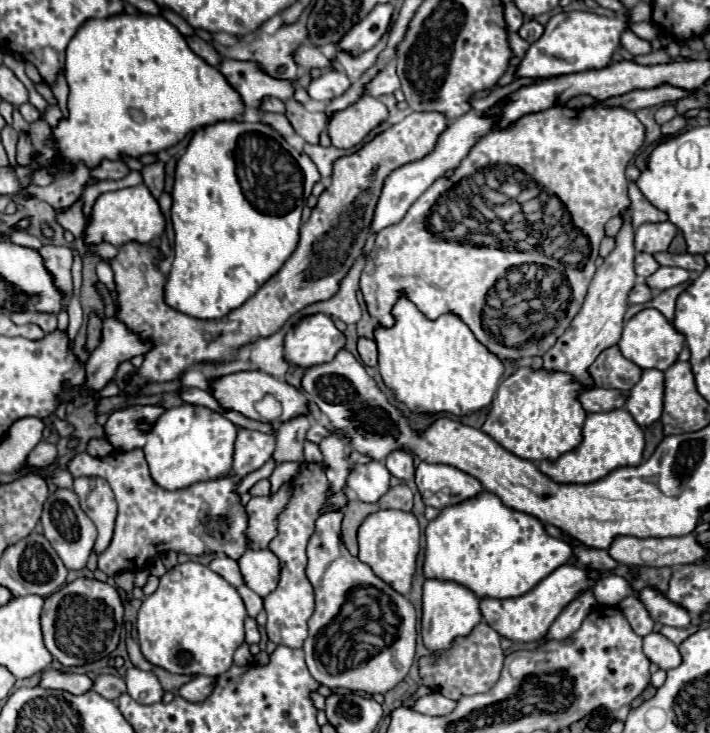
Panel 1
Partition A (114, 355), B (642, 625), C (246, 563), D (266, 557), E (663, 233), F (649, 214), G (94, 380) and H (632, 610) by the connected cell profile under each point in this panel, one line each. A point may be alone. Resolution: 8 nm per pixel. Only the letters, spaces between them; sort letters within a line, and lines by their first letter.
A G
B H
C D
E
F

